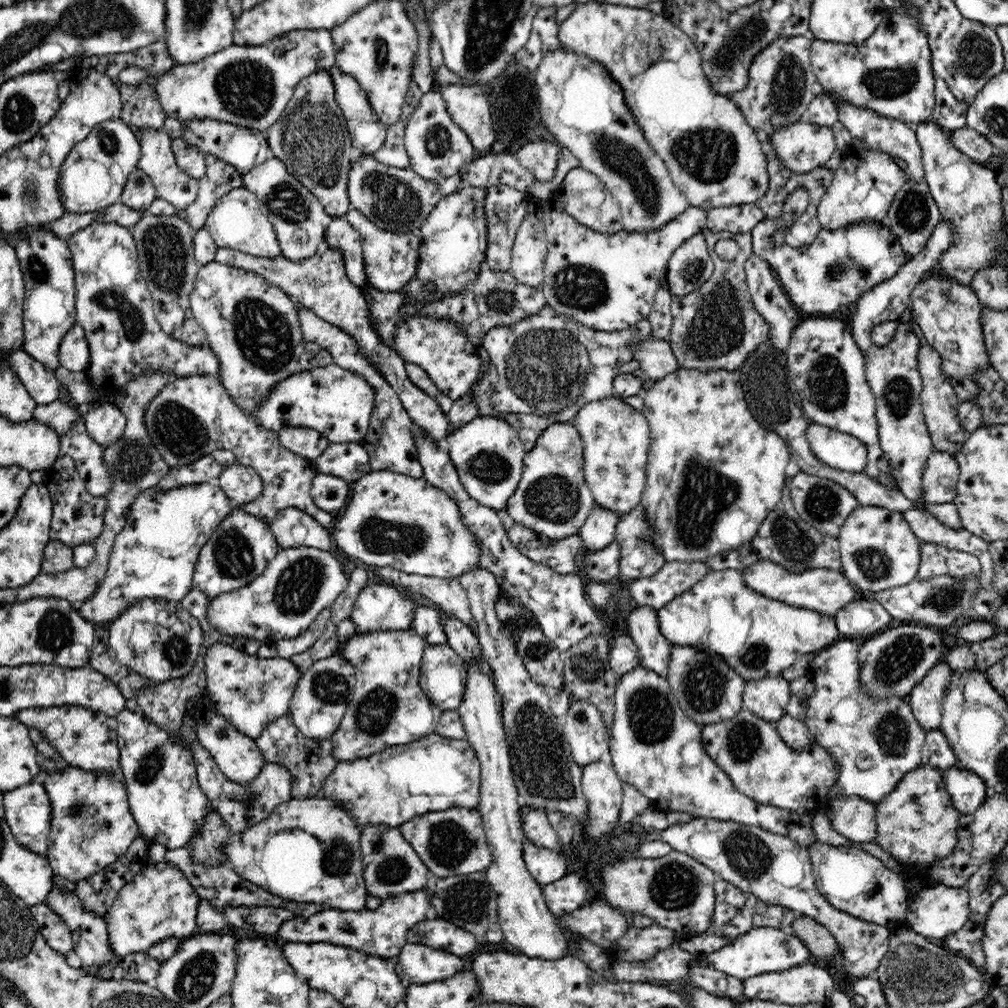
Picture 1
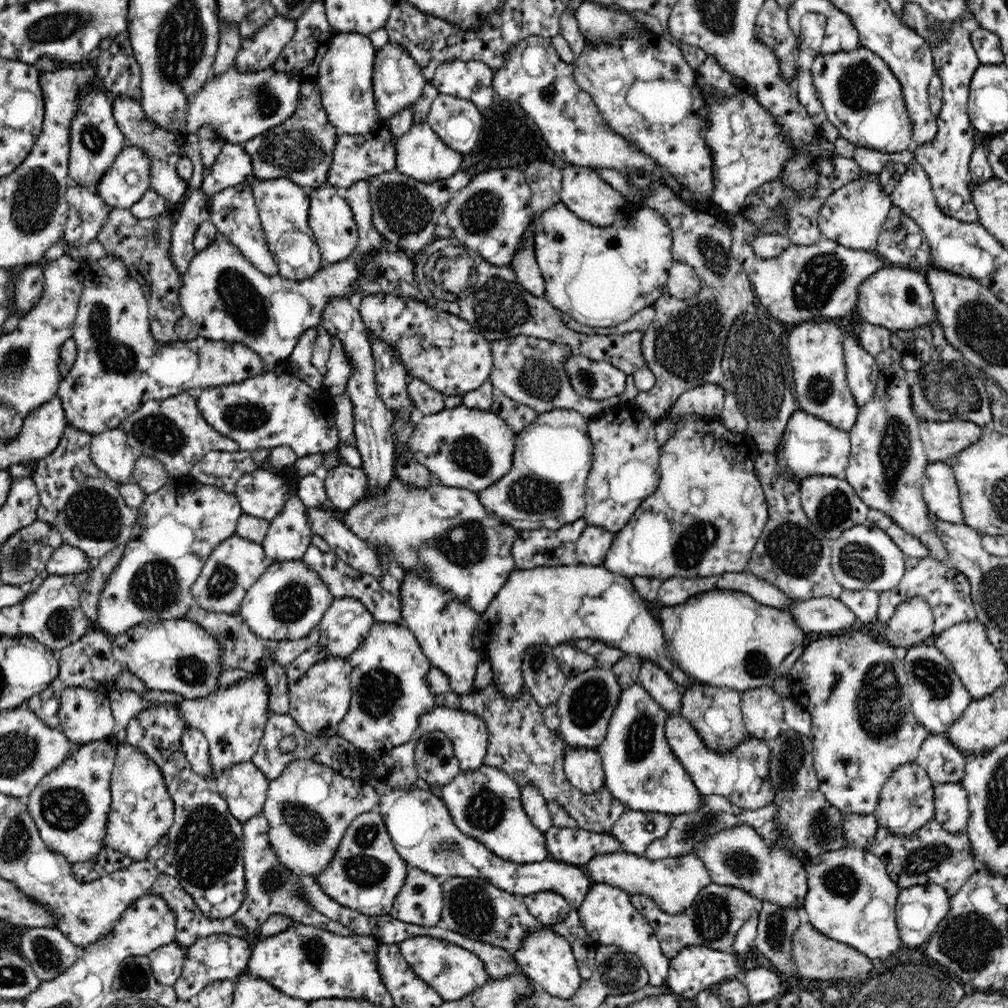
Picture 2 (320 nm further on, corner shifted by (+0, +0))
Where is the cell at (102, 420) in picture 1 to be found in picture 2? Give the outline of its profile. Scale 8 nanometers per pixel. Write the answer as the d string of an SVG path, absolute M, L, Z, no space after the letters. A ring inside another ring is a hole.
M123 429L105 430L93 436L91 459L118 486L134 482L137 456L133 453Z

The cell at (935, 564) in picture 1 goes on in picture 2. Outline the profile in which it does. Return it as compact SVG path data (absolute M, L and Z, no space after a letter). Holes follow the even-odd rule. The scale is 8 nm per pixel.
M907 557L904 560L904 574L898 586L879 593L878 610L876 610L876 620L874 621L887 623L900 602L916 595L925 598L926 602L930 603L935 616L933 634L930 638L926 638L922 644L934 644L936 636L940 635L946 628L950 628L952 624L976 619L975 606L970 598L970 583L958 569L950 565L942 565L940 561L928 559L928 557Z

